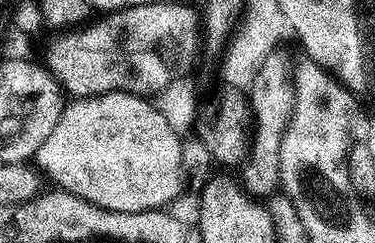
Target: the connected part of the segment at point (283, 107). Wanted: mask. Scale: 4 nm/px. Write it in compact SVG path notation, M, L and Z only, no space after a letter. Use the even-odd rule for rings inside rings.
M274 48L262 61L249 87L251 93L251 114L255 117L255 130L249 134L247 160L242 167L241 181L248 194L263 200L280 189L279 161L281 140L287 131L295 107L295 80L293 62L290 62L279 48Z

